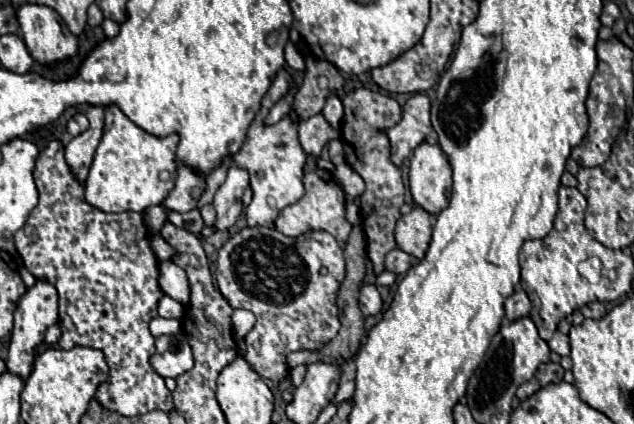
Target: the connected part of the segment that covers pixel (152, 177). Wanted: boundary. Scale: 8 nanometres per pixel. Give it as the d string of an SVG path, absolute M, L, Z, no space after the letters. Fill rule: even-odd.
M116 105L104 109L104 135L96 149L96 155L90 165L90 173L84 185L86 201L106 213L122 211L144 211L150 205L160 205L170 189L174 187L176 177L176 147L178 135L154 137L134 125ZM160 171L170 171L170 181L162 183L158 179Z

